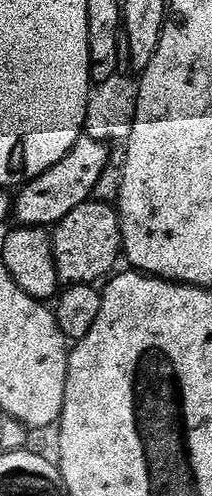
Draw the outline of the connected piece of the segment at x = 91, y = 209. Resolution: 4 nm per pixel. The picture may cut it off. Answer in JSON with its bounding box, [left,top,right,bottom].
[53,200,123,286]

